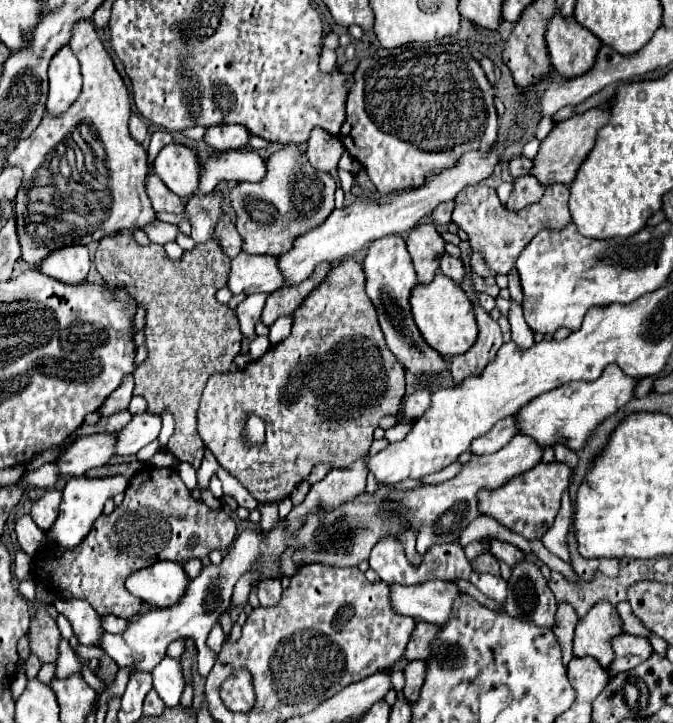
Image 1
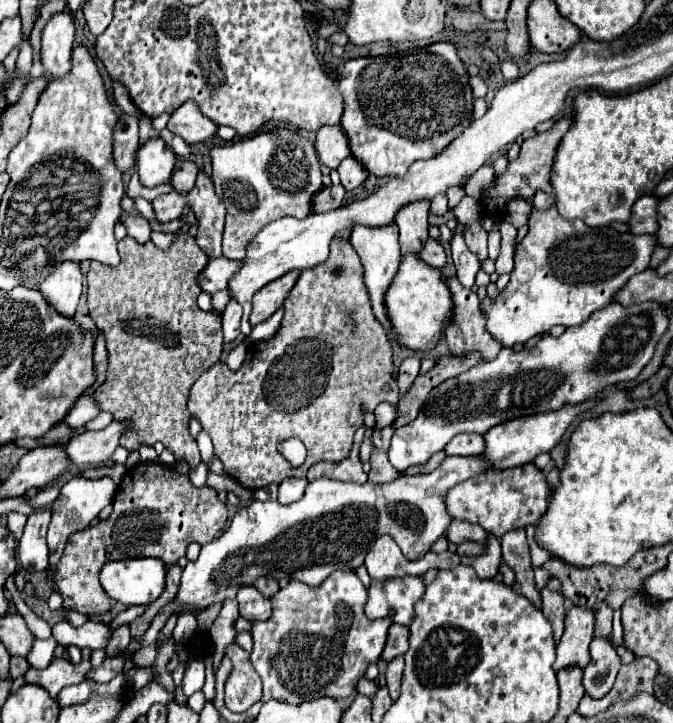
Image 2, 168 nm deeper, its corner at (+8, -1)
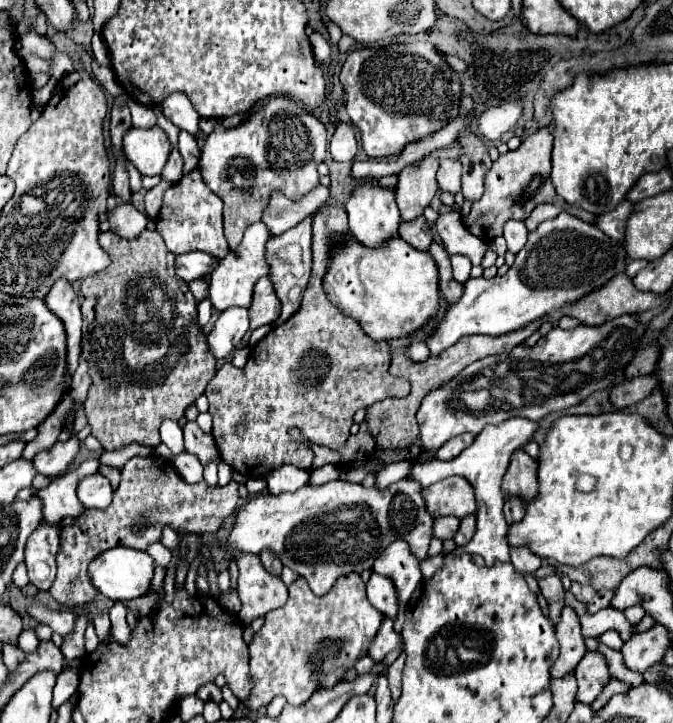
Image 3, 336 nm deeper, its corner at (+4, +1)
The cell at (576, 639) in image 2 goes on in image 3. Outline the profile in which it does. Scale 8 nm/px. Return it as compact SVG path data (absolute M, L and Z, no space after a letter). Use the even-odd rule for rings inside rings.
M571 607L563 609L561 623L555 627L555 633L557 633L557 641L561 645L561 655L551 669L551 677L563 677L567 673L573 673L577 663L587 653L585 637L581 633L579 615L575 613L575 609L571 609Z

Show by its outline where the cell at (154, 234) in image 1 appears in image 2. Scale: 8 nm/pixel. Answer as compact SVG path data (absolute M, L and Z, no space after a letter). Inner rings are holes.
M127 215L121 223L125 225L127 235L133 237L137 243L145 243L145 241L149 241L149 233L151 233L151 229L149 229L147 219L143 219L141 215Z

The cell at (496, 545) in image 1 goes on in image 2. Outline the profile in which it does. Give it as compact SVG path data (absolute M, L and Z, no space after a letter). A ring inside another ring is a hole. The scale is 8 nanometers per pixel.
M453 519L453 521L449 523L449 529L445 531L445 537L447 537L447 541L451 541L451 543L455 543L455 545L465 543L465 541L479 541L479 543L485 543L487 531L481 529L479 525Z

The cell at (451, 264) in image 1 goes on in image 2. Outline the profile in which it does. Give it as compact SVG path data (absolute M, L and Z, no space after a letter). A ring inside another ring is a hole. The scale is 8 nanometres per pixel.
M427 237L427 241L425 241L423 249L419 251L419 257L421 257L427 265L433 265L435 269L443 269L445 261L447 261L445 251L443 251L443 247L441 247L441 243L439 243L439 241L435 241L435 239L431 239L431 237Z

